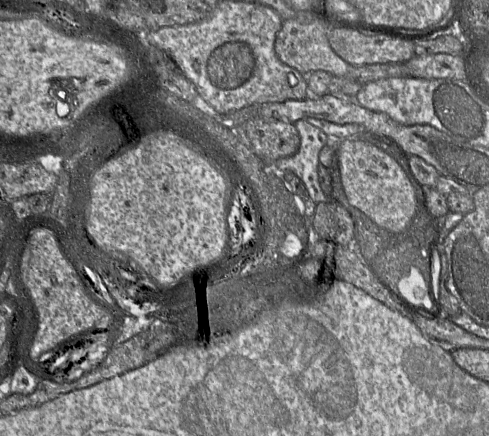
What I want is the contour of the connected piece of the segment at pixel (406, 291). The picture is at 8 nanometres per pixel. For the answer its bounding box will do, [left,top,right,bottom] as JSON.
[397,267,435,309]

